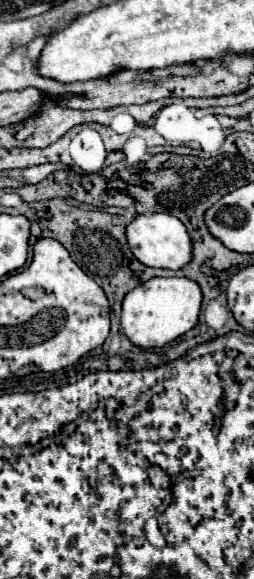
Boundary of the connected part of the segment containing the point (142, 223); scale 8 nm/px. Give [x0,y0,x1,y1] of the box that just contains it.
[126,213,192,271]

